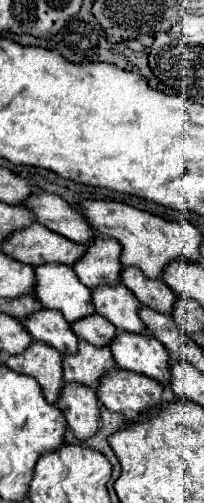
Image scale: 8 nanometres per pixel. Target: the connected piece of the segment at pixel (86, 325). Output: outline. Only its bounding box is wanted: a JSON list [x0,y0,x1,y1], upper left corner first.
[72,313,116,347]

